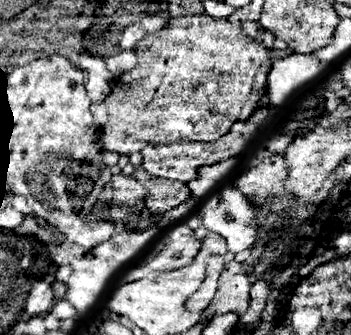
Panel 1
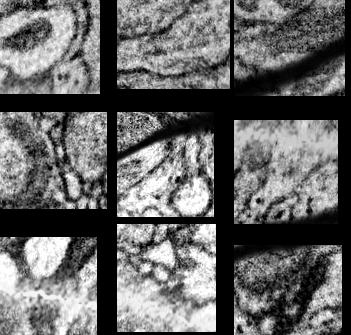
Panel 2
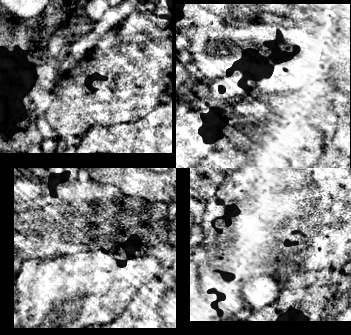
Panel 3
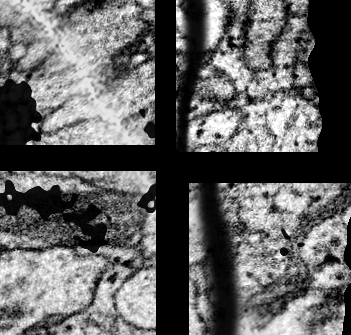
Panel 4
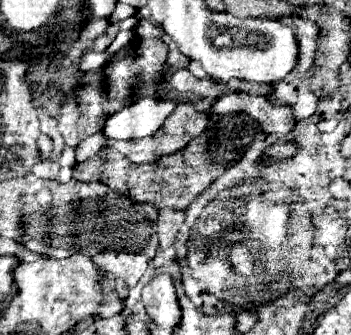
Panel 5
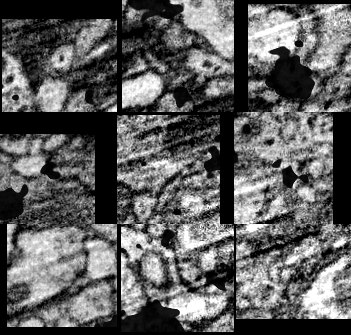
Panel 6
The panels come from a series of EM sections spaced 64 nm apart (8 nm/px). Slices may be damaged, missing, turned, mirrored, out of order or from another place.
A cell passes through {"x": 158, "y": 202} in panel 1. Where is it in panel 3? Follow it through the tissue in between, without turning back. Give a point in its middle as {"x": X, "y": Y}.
{"x": 198, "y": 177}

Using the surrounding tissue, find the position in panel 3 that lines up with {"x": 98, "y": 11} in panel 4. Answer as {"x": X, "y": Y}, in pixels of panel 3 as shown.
{"x": 122, "y": 48}

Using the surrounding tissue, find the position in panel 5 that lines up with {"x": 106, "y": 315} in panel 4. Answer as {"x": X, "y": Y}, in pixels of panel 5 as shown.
{"x": 135, "y": 318}

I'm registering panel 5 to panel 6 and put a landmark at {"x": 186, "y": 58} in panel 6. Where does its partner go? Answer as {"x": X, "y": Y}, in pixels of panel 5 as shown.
{"x": 182, "y": 84}

